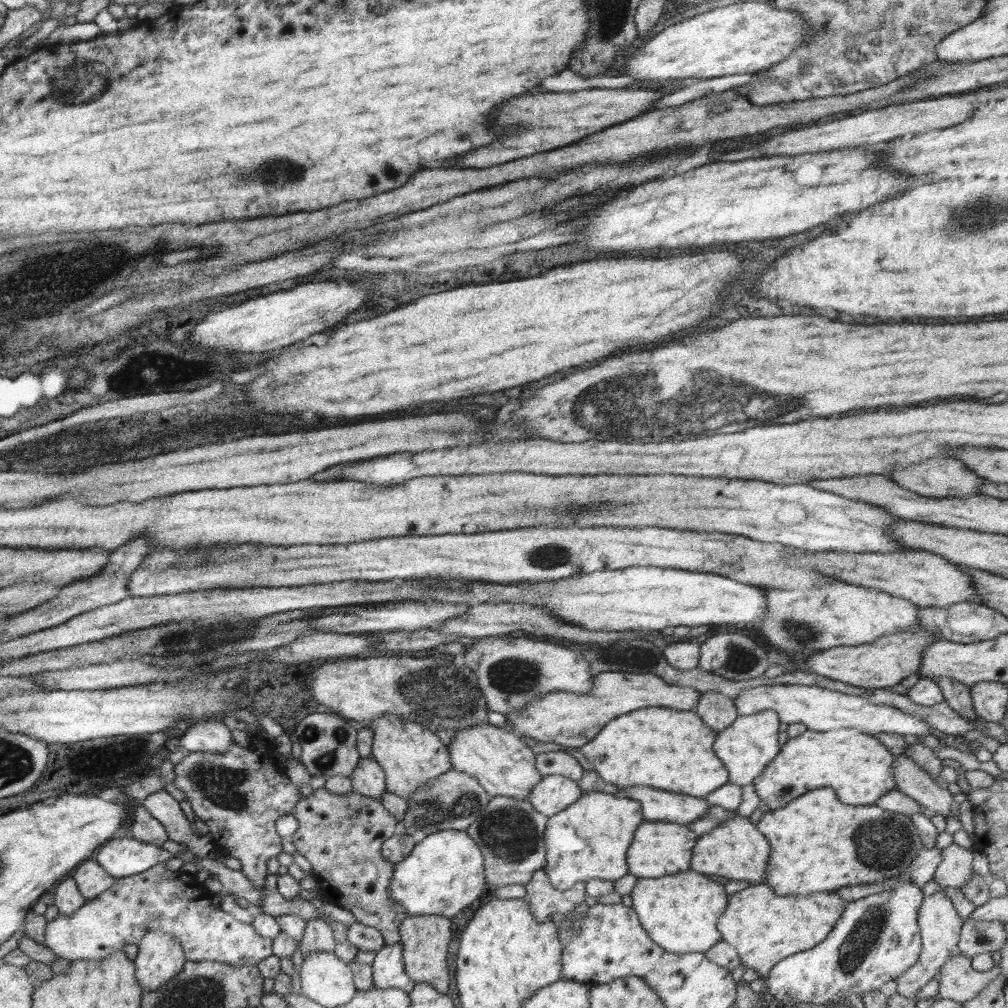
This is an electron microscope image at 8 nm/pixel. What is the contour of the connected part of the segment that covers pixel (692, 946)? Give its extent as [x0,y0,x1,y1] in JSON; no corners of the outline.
[631,869,729,953]

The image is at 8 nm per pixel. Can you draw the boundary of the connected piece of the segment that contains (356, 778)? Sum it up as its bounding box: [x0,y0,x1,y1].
[351,758,387,800]

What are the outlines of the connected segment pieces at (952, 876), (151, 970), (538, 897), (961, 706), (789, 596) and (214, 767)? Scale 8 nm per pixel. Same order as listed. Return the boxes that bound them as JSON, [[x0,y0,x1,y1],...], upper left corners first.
[[933,843,973,890],[135,931,187,992],[525,869,586,922],[932,678,980,723],[760,579,922,656],[174,737,305,886]]

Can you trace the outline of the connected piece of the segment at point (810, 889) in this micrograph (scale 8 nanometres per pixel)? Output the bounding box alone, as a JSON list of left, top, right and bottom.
[756,787,926,896]

